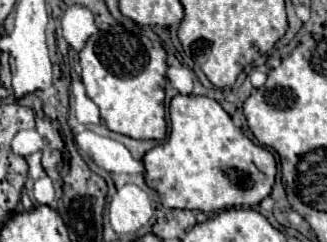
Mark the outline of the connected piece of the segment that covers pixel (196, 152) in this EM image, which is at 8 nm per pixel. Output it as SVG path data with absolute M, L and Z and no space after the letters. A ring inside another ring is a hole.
M177 95L169 107L169 119L169 139L149 149L143 157L145 181L161 193L163 207L211 213L229 207L259 205L271 195L277 175L273 153L247 139L215 99ZM237 173L245 173L243 185L237 183Z

